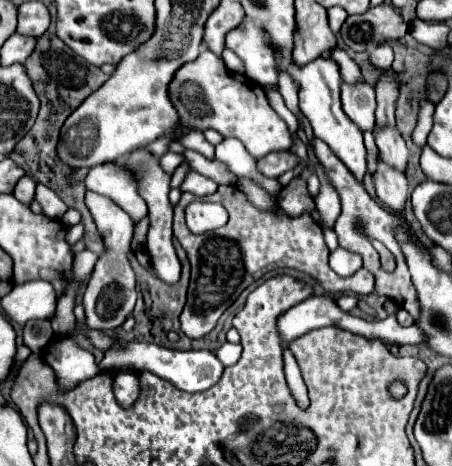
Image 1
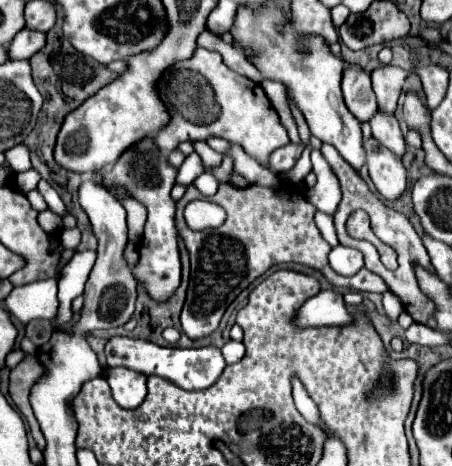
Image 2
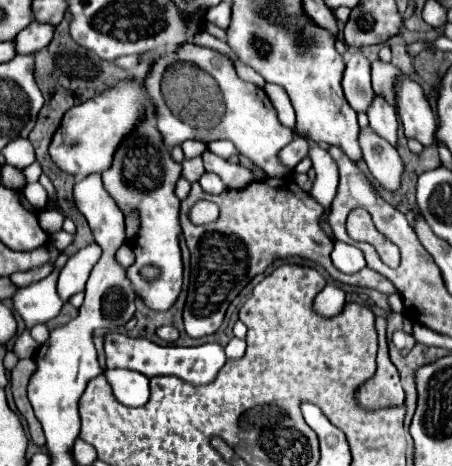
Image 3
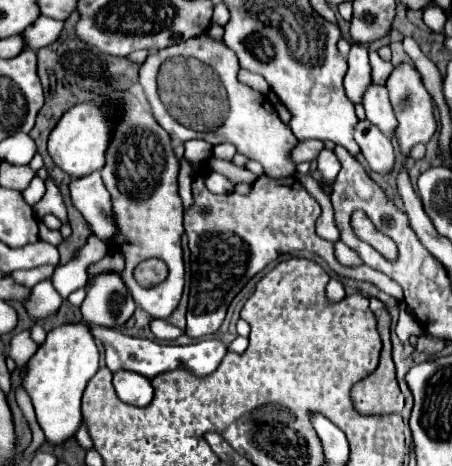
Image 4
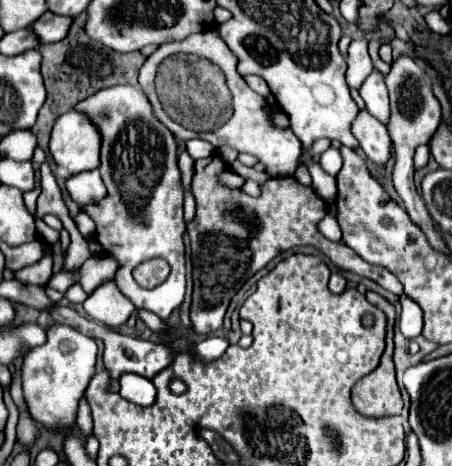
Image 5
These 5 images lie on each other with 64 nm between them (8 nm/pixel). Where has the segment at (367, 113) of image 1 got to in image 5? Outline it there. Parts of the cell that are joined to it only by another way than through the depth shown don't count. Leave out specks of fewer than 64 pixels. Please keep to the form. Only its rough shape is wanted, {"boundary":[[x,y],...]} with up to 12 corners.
{"boundary":[[352,40],[346,80],[360,88],[374,64],[368,40]]}

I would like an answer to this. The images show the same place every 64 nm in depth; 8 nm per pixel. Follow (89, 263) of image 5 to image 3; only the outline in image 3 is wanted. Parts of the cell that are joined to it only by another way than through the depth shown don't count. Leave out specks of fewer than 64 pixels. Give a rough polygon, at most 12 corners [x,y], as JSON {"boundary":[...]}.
{"boundary":[[128,244],[116,252],[116,262],[128,268],[134,262],[134,254]]}

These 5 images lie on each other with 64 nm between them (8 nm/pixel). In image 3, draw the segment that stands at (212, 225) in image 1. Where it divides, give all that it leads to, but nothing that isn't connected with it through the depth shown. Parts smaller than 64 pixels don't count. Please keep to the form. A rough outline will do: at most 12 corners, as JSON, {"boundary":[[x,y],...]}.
{"boundary":[[206,200],[190,210],[194,224],[208,224],[218,218],[218,206]]}

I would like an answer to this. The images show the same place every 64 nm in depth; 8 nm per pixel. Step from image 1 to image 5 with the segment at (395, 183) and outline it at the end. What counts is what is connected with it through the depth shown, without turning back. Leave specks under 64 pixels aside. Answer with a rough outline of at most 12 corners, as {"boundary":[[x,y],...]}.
{"boundary":[[366,108],[352,134],[374,164],[390,158],[388,130]]}

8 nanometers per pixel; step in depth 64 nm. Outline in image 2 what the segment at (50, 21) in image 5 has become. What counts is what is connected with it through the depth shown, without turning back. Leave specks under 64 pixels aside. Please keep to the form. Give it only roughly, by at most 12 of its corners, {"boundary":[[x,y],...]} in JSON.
{"boundary":[[20,30],[10,60],[26,60],[46,44],[46,32]]}

